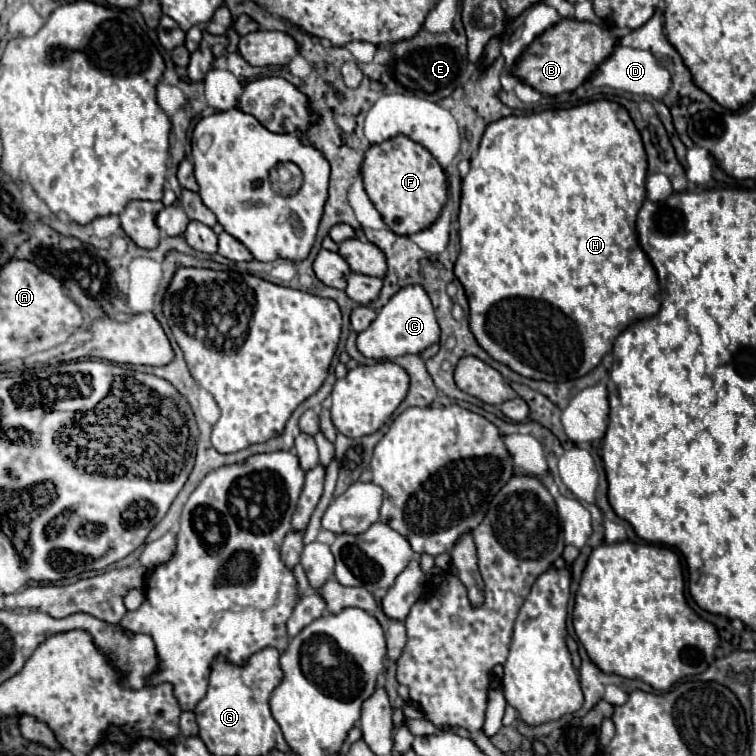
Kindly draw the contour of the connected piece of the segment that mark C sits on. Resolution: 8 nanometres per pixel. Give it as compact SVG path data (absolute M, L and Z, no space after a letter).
M421 286L401 288L377 314L375 322L357 336L357 348L363 356L375 360L393 360L405 354L419 354L439 342L439 324L427 292Z

